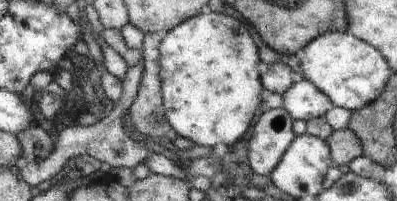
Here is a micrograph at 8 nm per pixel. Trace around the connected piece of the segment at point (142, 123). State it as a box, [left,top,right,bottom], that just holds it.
[130,33,178,142]

